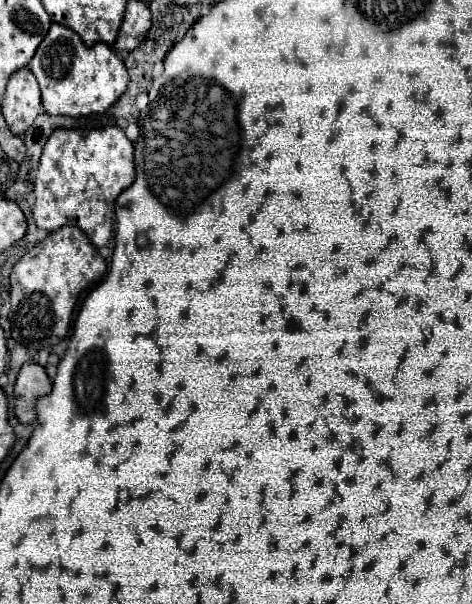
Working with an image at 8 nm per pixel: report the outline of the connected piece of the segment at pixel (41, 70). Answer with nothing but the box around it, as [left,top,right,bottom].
[28,23,128,117]

